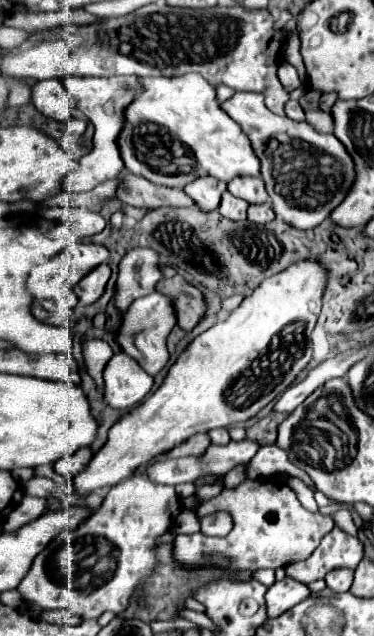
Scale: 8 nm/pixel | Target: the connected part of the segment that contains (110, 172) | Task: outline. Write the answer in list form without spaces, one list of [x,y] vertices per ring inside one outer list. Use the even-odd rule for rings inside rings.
[[[66,77],[62,79],[70,97],[76,99],[76,107],[92,121],[94,133],[94,149],[84,155],[78,165],[64,177],[62,189],[68,193],[88,193],[94,187],[102,185],[108,179],[120,177],[124,165],[118,153],[118,133],[122,129],[122,113],[124,107],[134,99],[136,89],[140,87],[138,77]]]

